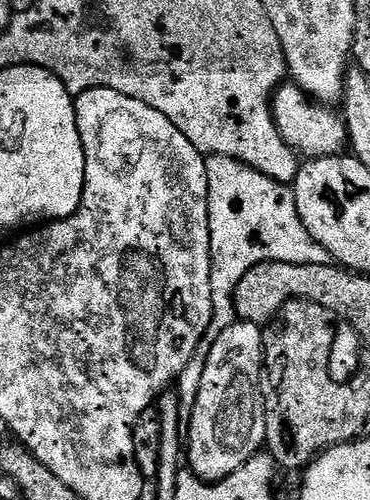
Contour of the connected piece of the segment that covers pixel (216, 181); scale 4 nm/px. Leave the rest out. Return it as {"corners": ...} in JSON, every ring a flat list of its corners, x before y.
{"corners":[[209,155,206,156,207,160,207,176,209,177,209,197,207,198,207,204,209,205,209,233,211,234,211,284,213,285,213,313,211,314,211,324,207,330,206,337,199,342,197,349,195,350,195,356,189,361,189,365,185,365,185,369,177,377,177,394,179,397,179,413,180,416,190,416,193,405,197,401,197,389,201,385,201,373,205,371,205,361,207,360,207,354,211,348,211,340,221,337,221,333,225,329,229,329,229,325,233,325,237,322,237,316,235,313,235,290,237,285,241,281,241,277,245,277,245,273,249,273,249,269,253,269,257,265,262,263,268,263,269,261,285,261,286,263,292,263,293,265,329,265,333,262,331,254,320,245,315,238,309,233,309,229,305,229,305,225,301,221,299,216,299,210,297,209,297,201,295,200,295,192,288,184,278,183,269,177,265,173,261,173,257,169,253,169,249,165,245,165,241,161,237,161,233,157,225,157,224,155]]}

